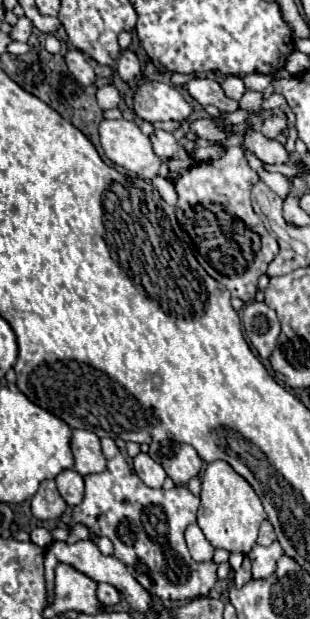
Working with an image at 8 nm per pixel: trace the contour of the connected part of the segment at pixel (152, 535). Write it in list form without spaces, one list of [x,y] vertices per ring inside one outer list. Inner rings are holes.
[[[102,438],[100,442],[108,466],[100,474],[84,476],[84,498],[72,508],[70,526],[82,524],[96,538],[110,538],[114,556],[126,564],[128,572],[152,596],[160,600],[192,600],[208,596],[216,582],[216,564],[194,562],[184,542],[184,530],[188,524],[196,522],[200,500],[186,486],[174,486],[172,490],[148,488],[130,470],[112,438]]]

